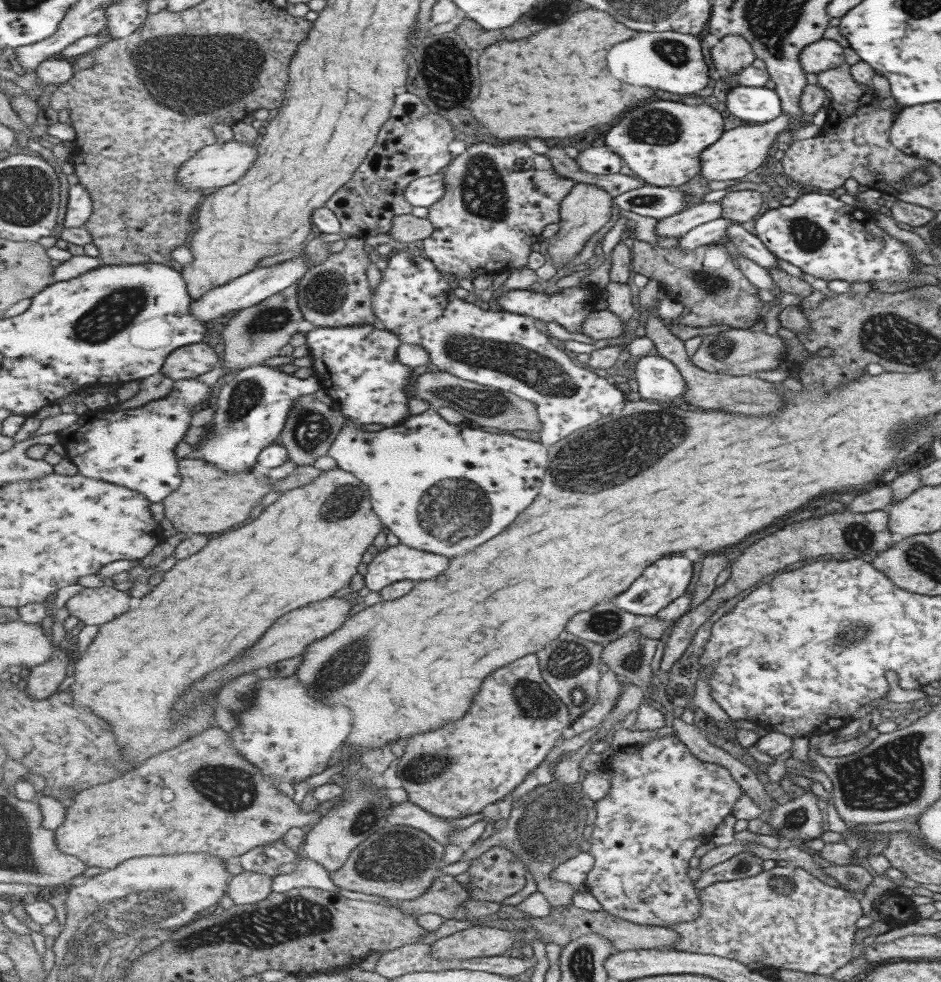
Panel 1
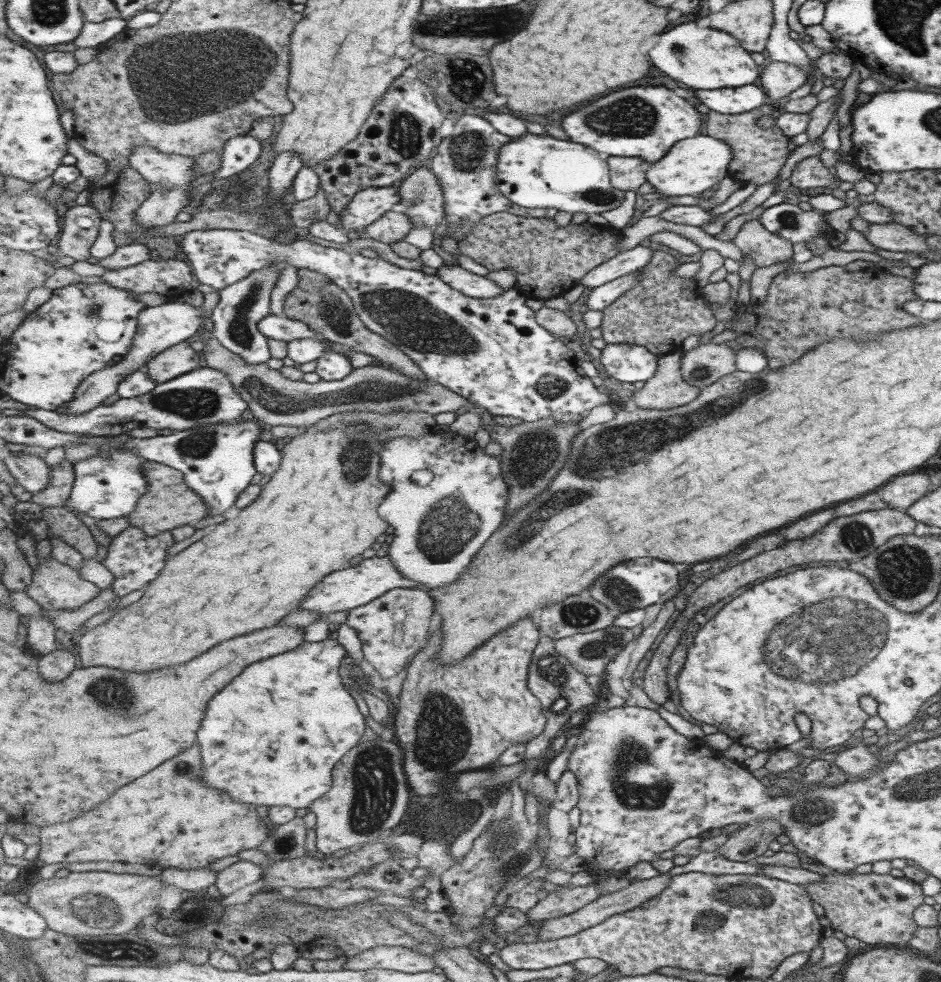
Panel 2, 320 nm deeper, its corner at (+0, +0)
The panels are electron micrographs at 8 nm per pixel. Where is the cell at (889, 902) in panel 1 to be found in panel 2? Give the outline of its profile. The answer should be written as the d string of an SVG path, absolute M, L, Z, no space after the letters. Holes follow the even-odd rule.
M839 872L823 875L819 882L812 882L804 886L804 889L811 900L822 906L824 915L829 921L833 930L839 931L845 937L855 938L865 942L869 947L876 944L897 945L908 942L913 938L917 930L917 925L913 921L913 909L923 903L924 895L921 893L919 883L909 879L893 877L889 874L855 874L852 872Z

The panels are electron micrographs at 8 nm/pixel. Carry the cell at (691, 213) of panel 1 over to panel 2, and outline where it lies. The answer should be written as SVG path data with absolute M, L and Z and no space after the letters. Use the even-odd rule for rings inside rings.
M637 245L632 249L620 252L615 258L608 260L601 266L594 268L579 282L587 288L603 286L616 278L621 278L631 272L636 272L649 264L655 250L653 248Z

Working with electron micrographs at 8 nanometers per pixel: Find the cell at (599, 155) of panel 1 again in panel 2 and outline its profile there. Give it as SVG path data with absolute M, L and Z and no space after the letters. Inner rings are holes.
M527 133L522 137L512 138L509 144L504 144L500 149L496 183L499 190L519 206L529 209L556 208L573 215L577 212L599 214L623 204L624 190L613 186L607 157L593 147L547 134Z

